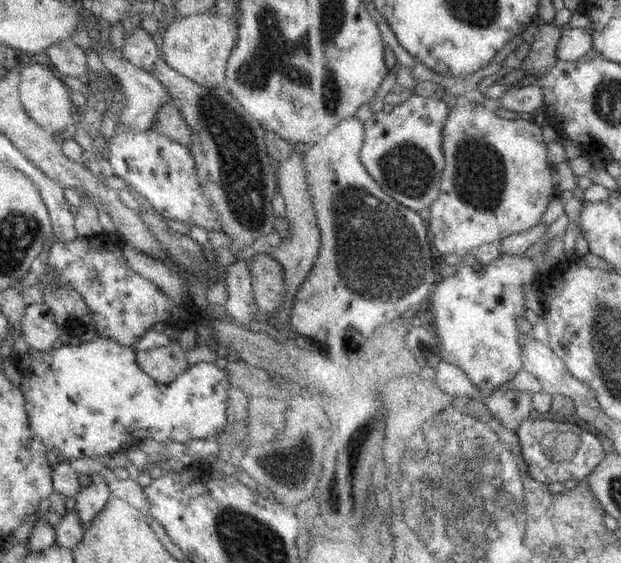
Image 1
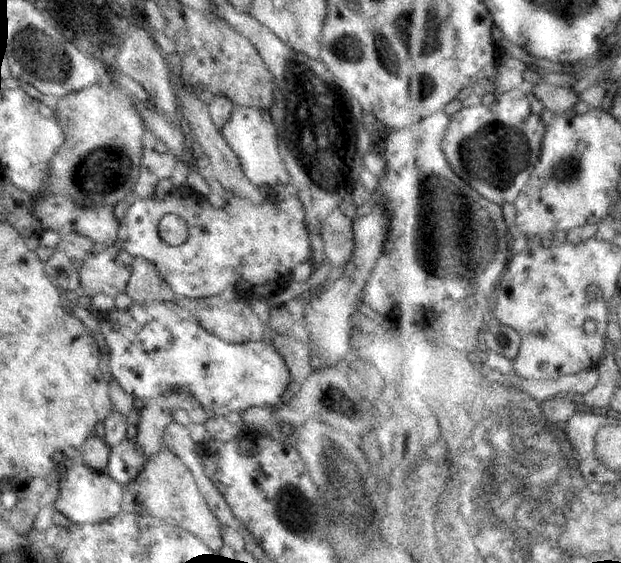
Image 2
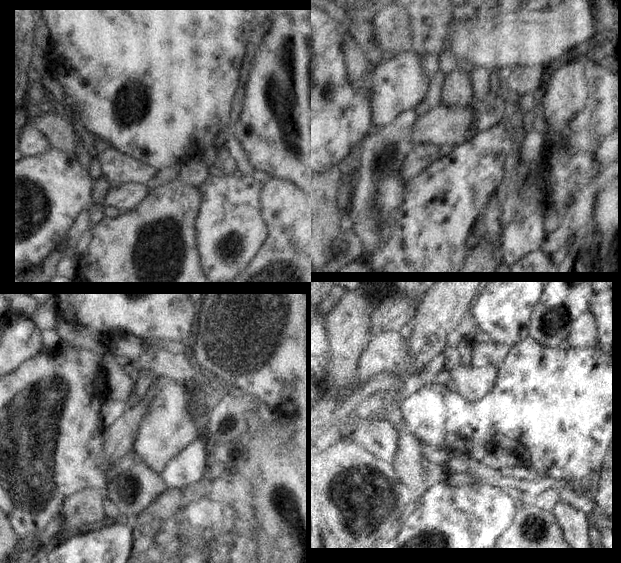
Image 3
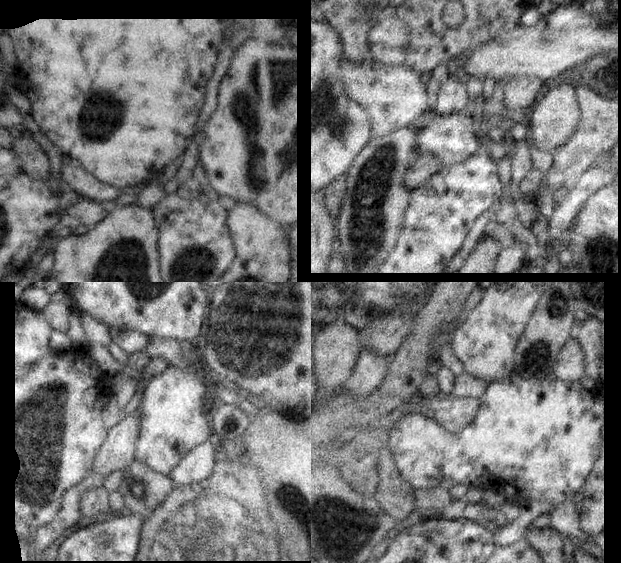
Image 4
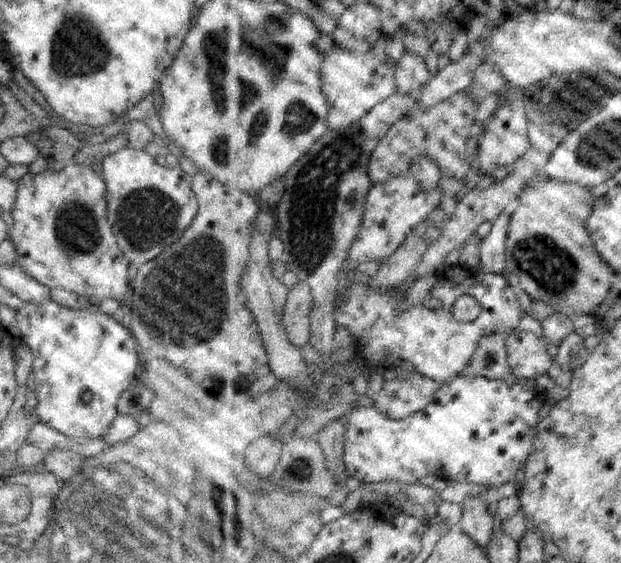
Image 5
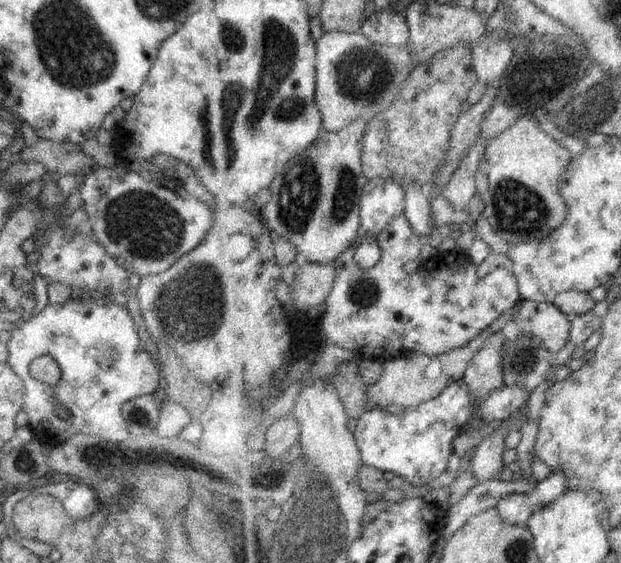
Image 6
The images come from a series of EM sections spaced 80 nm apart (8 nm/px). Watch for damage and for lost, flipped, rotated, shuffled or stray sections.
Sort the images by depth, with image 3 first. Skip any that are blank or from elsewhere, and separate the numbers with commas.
3, 4, 1, 5, 2, 6

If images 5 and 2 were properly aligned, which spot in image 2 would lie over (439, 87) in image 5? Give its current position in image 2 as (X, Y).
(211, 9)

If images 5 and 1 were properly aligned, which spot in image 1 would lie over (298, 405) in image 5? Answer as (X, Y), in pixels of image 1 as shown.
(266, 364)

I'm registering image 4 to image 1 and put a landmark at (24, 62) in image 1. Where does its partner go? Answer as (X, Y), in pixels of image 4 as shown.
(570, 86)

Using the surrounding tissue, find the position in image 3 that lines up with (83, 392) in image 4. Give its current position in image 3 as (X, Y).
(75, 396)

